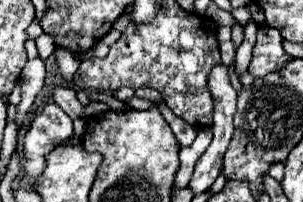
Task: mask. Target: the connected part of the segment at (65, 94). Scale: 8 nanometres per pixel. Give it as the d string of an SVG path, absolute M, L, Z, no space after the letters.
M56 86L54 88L54 92L52 92L52 96L54 96L54 102L72 118L72 120L76 120L76 118L80 118L80 114L86 110L80 102L78 102L78 98L76 98L76 92L72 90L72 88L66 88L66 86Z

